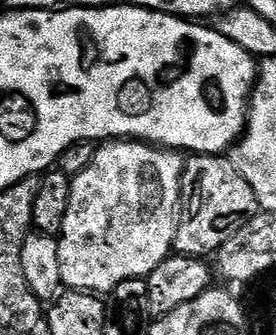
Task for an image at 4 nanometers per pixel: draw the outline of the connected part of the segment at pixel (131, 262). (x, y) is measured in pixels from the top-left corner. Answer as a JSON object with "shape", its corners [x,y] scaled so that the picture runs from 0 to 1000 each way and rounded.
{"shape":[[[377,421],[351,436],[326,493],[297,516],[257,525],[254,624],[239,624],[239,660],[210,704],[236,860],[406,875],[442,839],[525,830],[627,758],[667,490],[670,478],[641,454],[500,421]]]}

